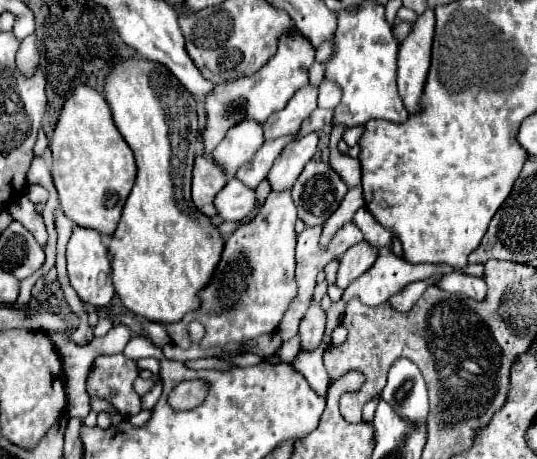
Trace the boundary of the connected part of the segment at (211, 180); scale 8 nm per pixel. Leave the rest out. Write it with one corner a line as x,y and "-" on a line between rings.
196,156
192,182
194,182
192,198
194,198
196,208
200,208
200,212
204,212
206,216
216,216
214,198
228,182
228,176
224,174
224,170
220,170
220,166
216,166
216,162
212,162
212,158

